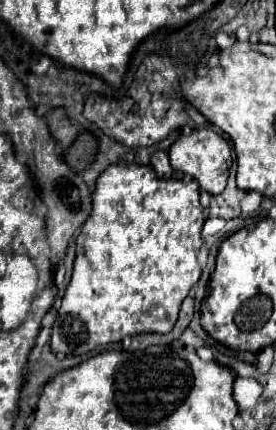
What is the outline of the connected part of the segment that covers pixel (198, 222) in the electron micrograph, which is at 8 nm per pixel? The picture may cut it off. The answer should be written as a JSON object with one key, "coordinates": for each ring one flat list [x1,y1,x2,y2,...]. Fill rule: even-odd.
{"coordinates":[[112,164,108,166,92,194,94,212,76,236,76,260,62,306,52,326,50,348,56,354,80,356,96,346,120,342,124,336,156,332,168,334,178,318,182,300,200,280,198,252,202,246,202,224,206,220,200,204,196,180,160,180,152,166]]}

